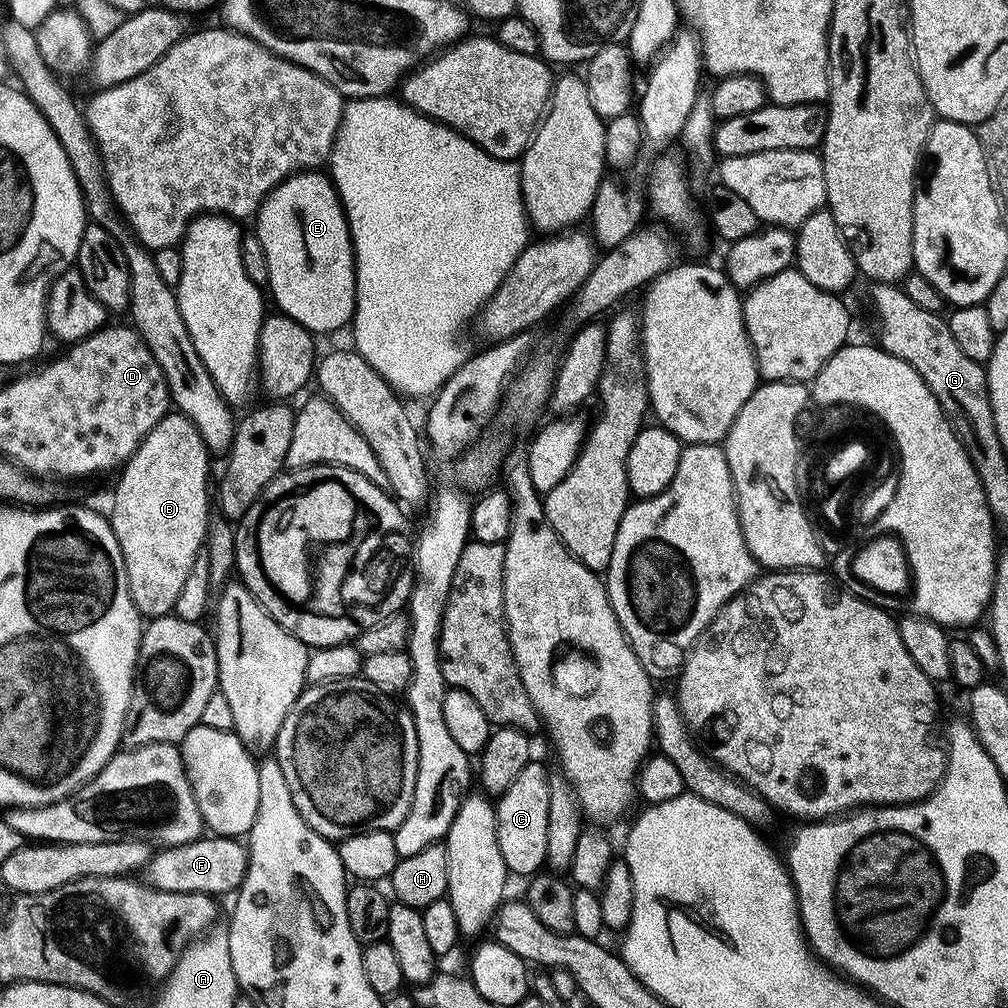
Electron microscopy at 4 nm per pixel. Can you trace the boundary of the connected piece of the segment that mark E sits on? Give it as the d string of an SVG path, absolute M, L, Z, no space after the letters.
M320 170L292 173L260 203L254 223L254 234L258 242L262 242L262 250L266 250L266 266L270 266L266 288L272 291L280 307L277 309L313 334L347 329L356 313L356 255L344 204L331 179Z

